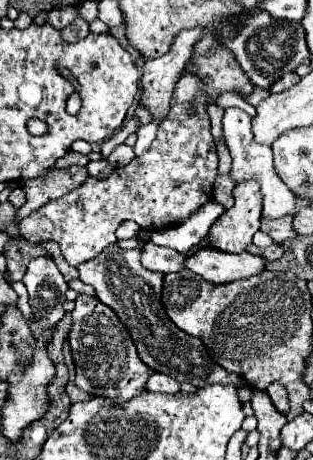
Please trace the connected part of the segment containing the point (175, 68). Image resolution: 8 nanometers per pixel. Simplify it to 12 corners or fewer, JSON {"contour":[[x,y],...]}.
{"contour":[[184,29],[166,55],[144,63],[140,103],[168,115],[174,85],[202,29]]}

